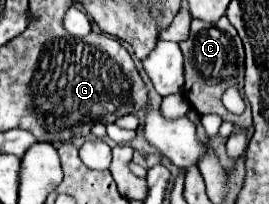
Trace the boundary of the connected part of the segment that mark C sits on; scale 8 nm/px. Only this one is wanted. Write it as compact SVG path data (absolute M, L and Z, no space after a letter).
M221 18L217 24L193 20L189 38L185 42L179 42L179 46L185 58L183 94L191 102L191 106L199 114L219 114L223 120L233 122L239 128L251 128L253 126L251 114L235 116L221 102L221 96L229 86L243 92L243 78L245 78L245 52L243 52L241 38L237 30L231 26L231 22L227 18Z

